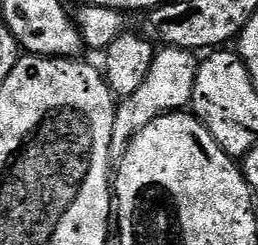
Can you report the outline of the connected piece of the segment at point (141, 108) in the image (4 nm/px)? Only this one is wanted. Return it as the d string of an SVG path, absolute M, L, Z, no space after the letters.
M163 46L155 50L152 67L148 69L148 75L144 77L140 89L125 96L117 104L112 125L111 156L122 156L128 149L132 137L136 137L136 133L140 133L140 129L144 129L148 121L156 121L156 117L170 115L174 111L182 111L191 106L190 98L192 89L196 85L199 62L199 56L195 52L184 48Z

